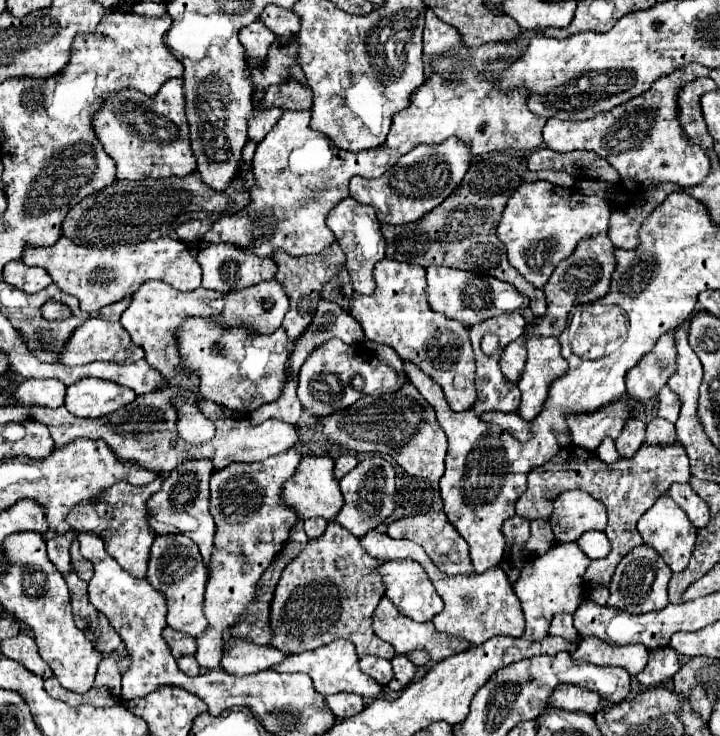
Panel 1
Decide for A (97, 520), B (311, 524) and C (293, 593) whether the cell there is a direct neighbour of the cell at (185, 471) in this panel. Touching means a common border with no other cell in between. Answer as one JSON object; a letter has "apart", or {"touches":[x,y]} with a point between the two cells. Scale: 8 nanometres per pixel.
{"A":{"touches":[149,510]},"B":"apart","C":"apart"}

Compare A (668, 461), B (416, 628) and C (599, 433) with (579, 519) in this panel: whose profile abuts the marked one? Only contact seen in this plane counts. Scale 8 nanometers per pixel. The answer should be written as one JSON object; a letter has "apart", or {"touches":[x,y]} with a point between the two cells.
{"A":{"touches":[591,497]},"B":"apart","C":"apart"}

